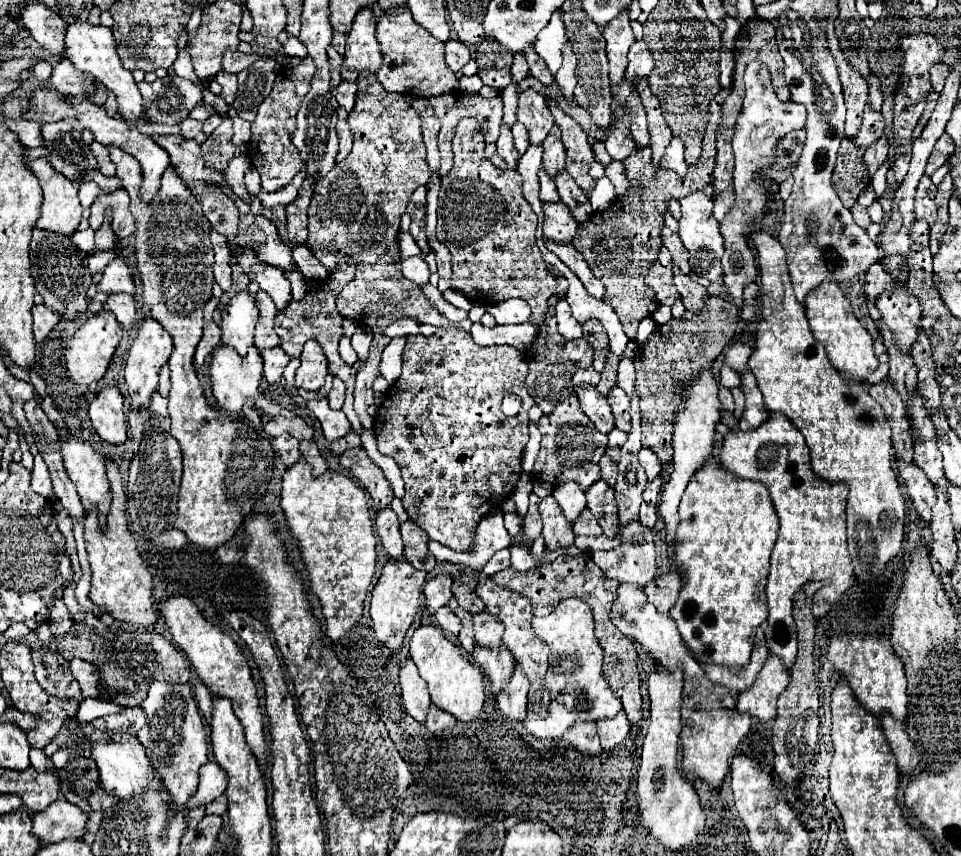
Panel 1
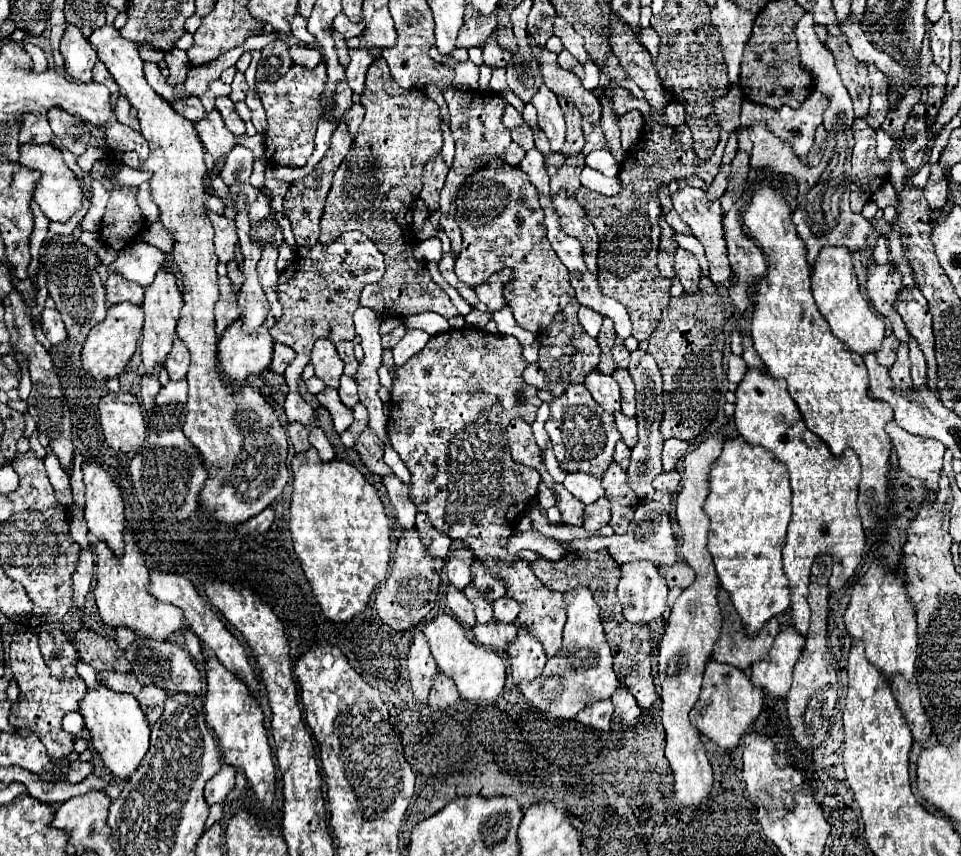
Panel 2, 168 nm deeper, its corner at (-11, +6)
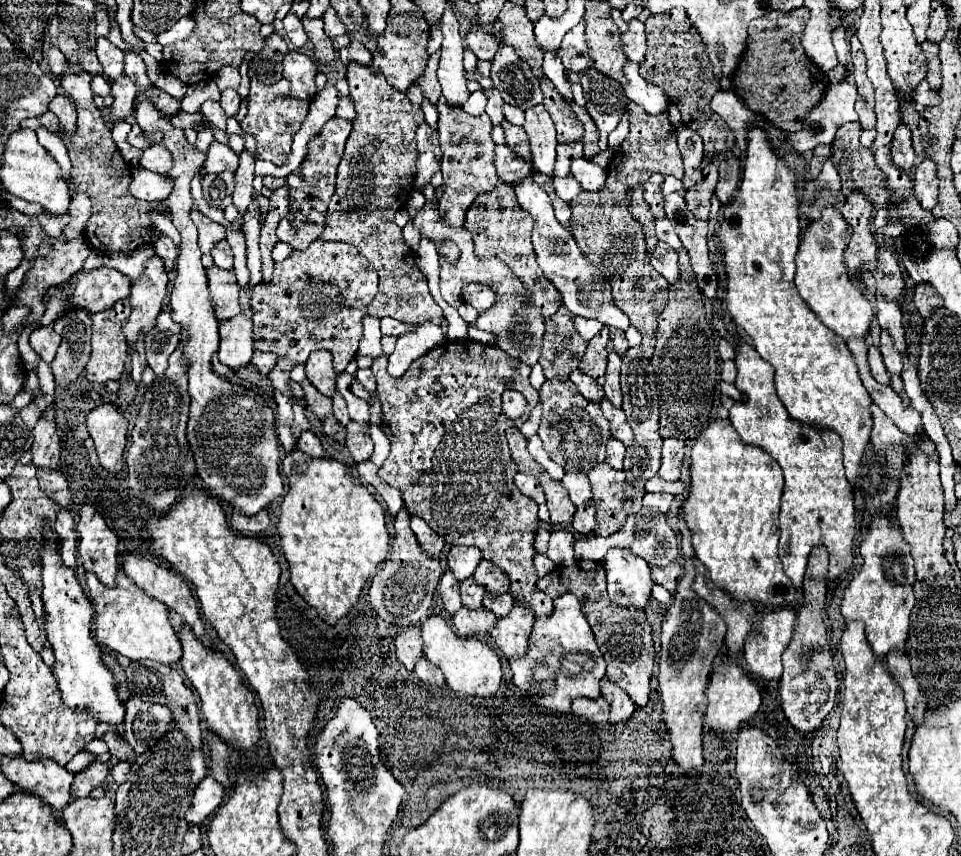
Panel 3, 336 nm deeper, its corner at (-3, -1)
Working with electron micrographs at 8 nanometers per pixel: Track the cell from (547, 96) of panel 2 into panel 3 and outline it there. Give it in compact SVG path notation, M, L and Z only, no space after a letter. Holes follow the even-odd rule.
M536 105L526 109L524 129L528 133L528 141L534 155L534 165L540 173L552 175L554 159L556 159L556 129L554 123L544 109L544 105Z

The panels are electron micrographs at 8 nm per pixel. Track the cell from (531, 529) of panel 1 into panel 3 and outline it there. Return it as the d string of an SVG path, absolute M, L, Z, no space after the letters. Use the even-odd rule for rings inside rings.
M516 473L514 483L518 485L518 489L520 489L520 491L524 491L524 495L532 497L538 505L546 503L544 491L542 491L542 487L540 487L540 483L538 483L538 479L536 479L536 477L530 477L530 475L524 475L524 473Z

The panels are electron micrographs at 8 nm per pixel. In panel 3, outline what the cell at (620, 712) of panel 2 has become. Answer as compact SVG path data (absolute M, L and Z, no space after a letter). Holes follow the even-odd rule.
M608 677L602 679L600 689L602 689L602 697L610 705L610 723L620 723L620 721L630 719L630 715L636 709L632 699L620 687L616 687Z

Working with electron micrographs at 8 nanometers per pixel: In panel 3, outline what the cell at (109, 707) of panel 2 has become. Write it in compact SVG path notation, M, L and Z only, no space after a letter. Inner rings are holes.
M46 525L46 539L48 539L48 545L44 545L40 553L42 567L44 567L42 601L44 601L44 611L46 611L46 637L56 655L54 675L58 679L62 701L72 711L86 711L98 717L100 723L106 723L114 733L118 733L118 729L122 729L124 725L126 709L124 709L124 703L116 695L116 687L114 687L116 681L112 673L104 667L100 659L102 651L90 631L90 621L94 613L92 605L82 593L76 573L62 563L62 557L54 545L52 529L48 525Z

